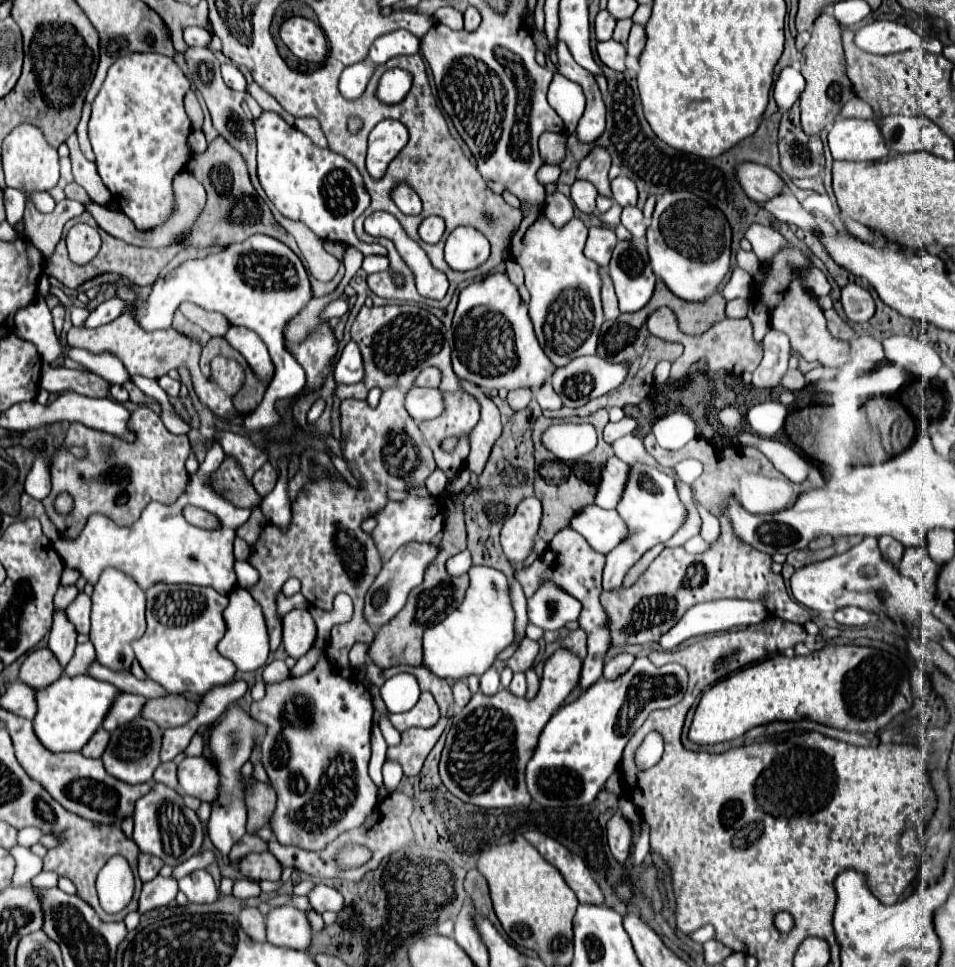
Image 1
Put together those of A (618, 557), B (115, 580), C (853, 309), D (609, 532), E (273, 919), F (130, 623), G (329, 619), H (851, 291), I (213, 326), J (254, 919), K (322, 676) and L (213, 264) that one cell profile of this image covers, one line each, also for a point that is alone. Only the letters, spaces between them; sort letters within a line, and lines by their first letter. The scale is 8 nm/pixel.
A
B F
C H
D
E
G K
I
J
L

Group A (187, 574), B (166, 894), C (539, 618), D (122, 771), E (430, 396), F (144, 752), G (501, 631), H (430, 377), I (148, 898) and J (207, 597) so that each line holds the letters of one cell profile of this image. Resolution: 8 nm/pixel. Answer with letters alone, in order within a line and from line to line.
A
B I
C
D F
E
G
H
J

